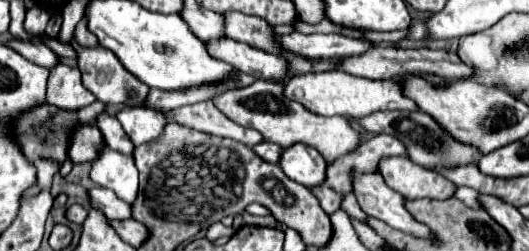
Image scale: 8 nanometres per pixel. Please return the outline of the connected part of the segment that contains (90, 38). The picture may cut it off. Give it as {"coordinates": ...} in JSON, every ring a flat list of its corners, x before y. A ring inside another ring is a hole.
{"coordinates":[[83,17,75,31,73,31,73,41,77,41,81,47,91,47,91,45,99,45,99,41,95,41,95,35,87,29,87,17]]}

